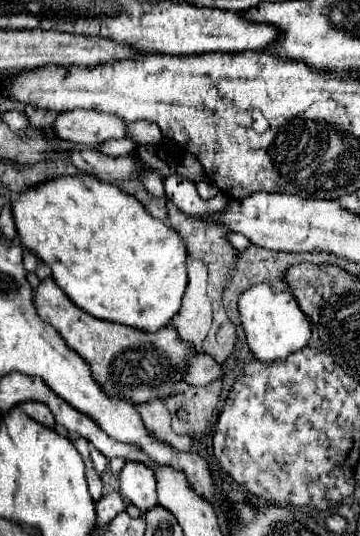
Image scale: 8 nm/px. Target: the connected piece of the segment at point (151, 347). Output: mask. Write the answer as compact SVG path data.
M52 278L40 282L34 302L38 316L46 324L54 326L64 342L86 360L92 370L92 378L100 384L100 388L108 396L118 396L130 400L132 404L144 404L154 398L166 400L176 394L174 386L178 382L186 382L190 358L198 354L192 344L178 336L174 322L168 322L158 332L144 332L132 326L94 318L72 304L72 300L54 284Z

